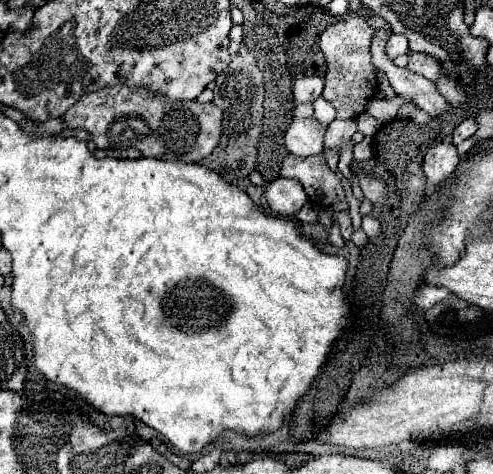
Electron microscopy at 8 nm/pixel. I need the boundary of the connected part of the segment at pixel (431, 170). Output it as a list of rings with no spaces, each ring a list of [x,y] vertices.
[[[436,144],[426,152],[422,168],[428,182],[440,184],[450,176],[450,172],[454,172],[458,162],[460,158],[454,144]]]

